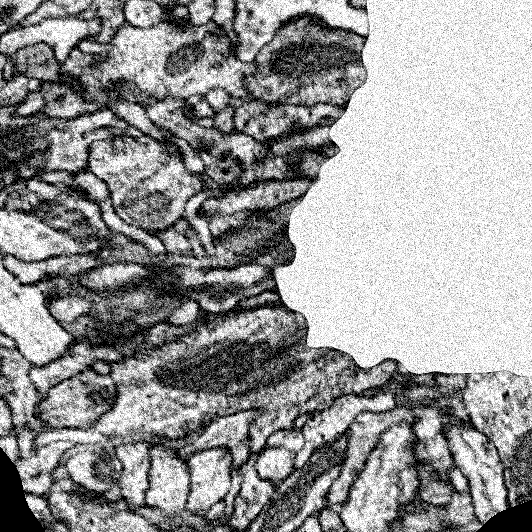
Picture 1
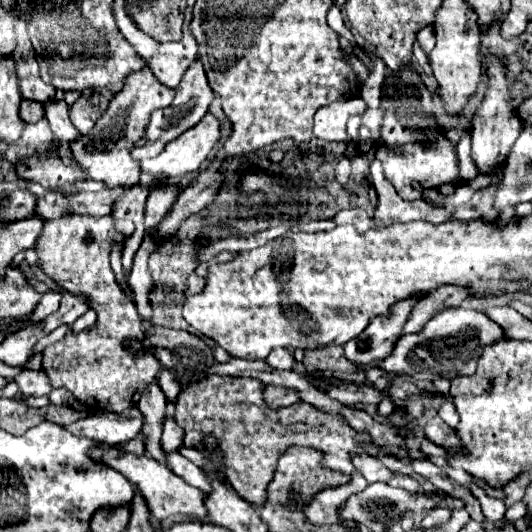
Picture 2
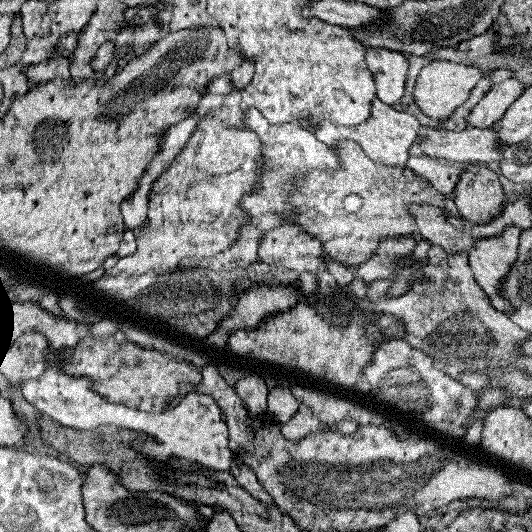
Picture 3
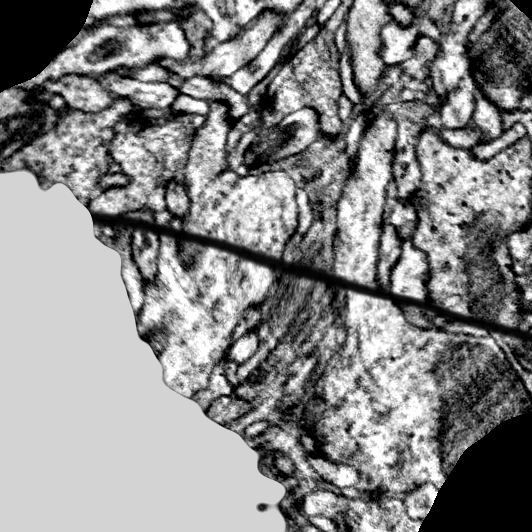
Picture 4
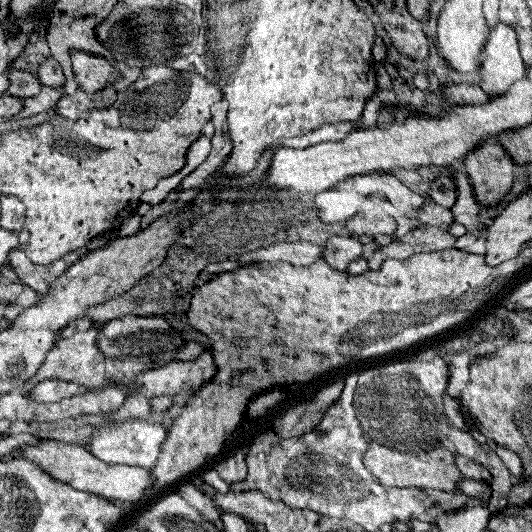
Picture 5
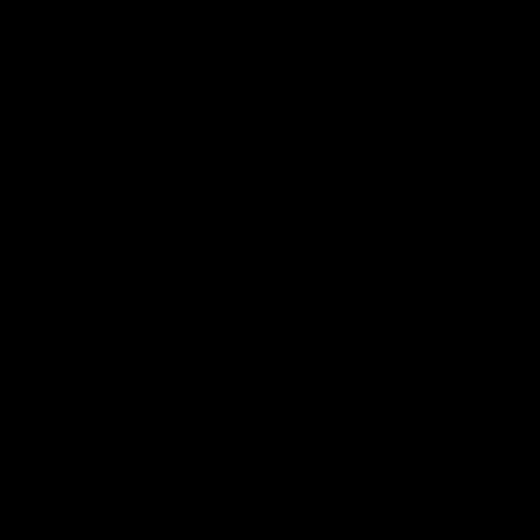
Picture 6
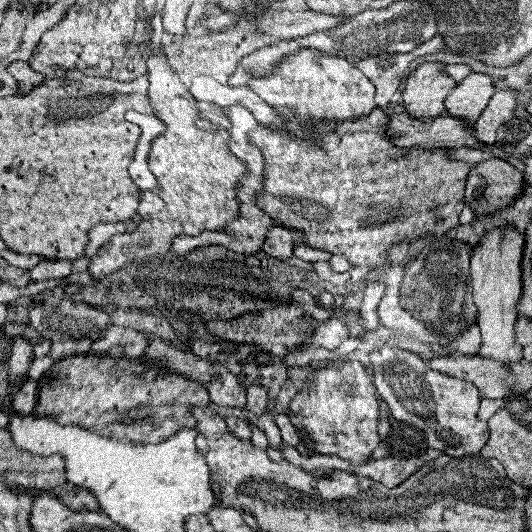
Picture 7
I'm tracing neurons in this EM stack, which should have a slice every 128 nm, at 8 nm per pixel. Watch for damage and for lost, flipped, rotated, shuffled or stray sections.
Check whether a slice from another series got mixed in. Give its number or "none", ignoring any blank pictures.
none

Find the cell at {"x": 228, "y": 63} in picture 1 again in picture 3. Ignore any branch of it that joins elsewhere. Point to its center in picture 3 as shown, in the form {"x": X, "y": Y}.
{"x": 358, "y": 487}

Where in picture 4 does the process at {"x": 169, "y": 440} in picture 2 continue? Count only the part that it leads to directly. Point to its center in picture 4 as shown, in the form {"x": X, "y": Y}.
{"x": 183, "y": 105}

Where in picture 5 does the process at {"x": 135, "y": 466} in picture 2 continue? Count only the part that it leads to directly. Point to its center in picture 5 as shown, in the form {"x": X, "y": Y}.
{"x": 73, "y": 464}

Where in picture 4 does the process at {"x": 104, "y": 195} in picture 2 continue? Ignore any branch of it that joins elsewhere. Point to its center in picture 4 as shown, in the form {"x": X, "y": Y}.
{"x": 483, "y": 152}

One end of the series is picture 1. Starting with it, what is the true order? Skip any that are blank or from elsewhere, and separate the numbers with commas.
1, 7, 3, 5, 4, 2

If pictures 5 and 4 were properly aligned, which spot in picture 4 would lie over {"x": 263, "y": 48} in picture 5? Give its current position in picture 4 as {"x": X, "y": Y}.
{"x": 432, "y": 399}

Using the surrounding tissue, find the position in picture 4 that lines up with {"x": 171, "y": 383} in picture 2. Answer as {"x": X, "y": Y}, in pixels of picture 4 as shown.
{"x": 245, "y": 132}

